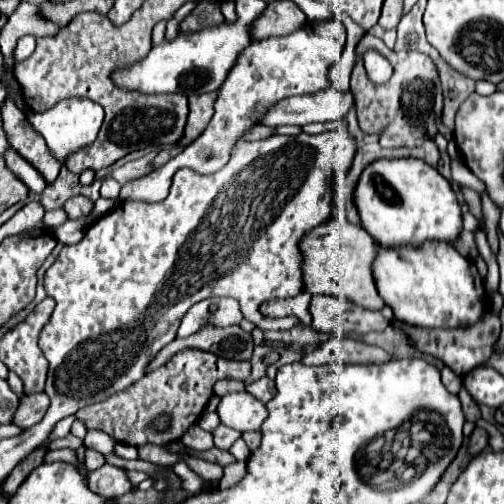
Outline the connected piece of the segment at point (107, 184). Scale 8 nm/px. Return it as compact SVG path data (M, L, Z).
M106 178L104 182L102 182L102 188L100 188L100 196L102 198L118 198L118 192L120 192L120 184L116 182L116 180L112 180L112 178Z

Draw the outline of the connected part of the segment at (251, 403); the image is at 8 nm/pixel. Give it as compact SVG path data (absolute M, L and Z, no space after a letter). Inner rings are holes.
M232 392L222 396L218 404L218 416L228 428L234 428L238 432L252 432L260 430L268 412L266 406L248 392Z

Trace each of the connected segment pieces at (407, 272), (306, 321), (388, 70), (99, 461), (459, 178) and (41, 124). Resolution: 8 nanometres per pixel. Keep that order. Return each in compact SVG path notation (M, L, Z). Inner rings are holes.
M428 242L420 248L380 248L374 262L374 280L380 296L394 310L394 318L410 326L464 328L476 324L486 310L486 288L476 266L460 256L452 244Z
M300 292L298 296L288 298L288 300L272 300L270 316L280 316L280 318L296 316L296 318L300 318L300 322L304 326L310 326L310 322L312 322L312 316L310 316L310 310L308 310L310 298L312 296L308 292Z
M368 48L364 54L362 54L362 60L364 60L364 66L366 66L366 72L368 72L368 78L374 82L374 84L384 84L392 78L394 74L394 68L392 64L374 48Z
M86 448L86 452L84 452L84 464L86 464L88 470L96 470L96 468L100 468L104 464L104 456L100 452L92 450L92 448Z
M452 162L452 178L466 188L472 188L480 194L486 194L486 186L468 168L464 168L460 162Z
M68 98L68 100L58 102L54 108L46 110L46 112L30 112L28 110L26 116L28 116L30 124L34 124L34 128L44 136L52 156L60 164L64 164L70 154L78 152L78 148L84 148L84 146L92 144L98 136L102 120L104 120L102 107L98 106L96 102L92 102L92 100L86 100L86 98Z

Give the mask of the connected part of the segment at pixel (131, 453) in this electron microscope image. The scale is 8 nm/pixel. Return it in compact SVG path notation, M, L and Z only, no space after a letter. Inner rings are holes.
M117 443L114 447L114 452L128 460L139 459L137 448L124 443Z

